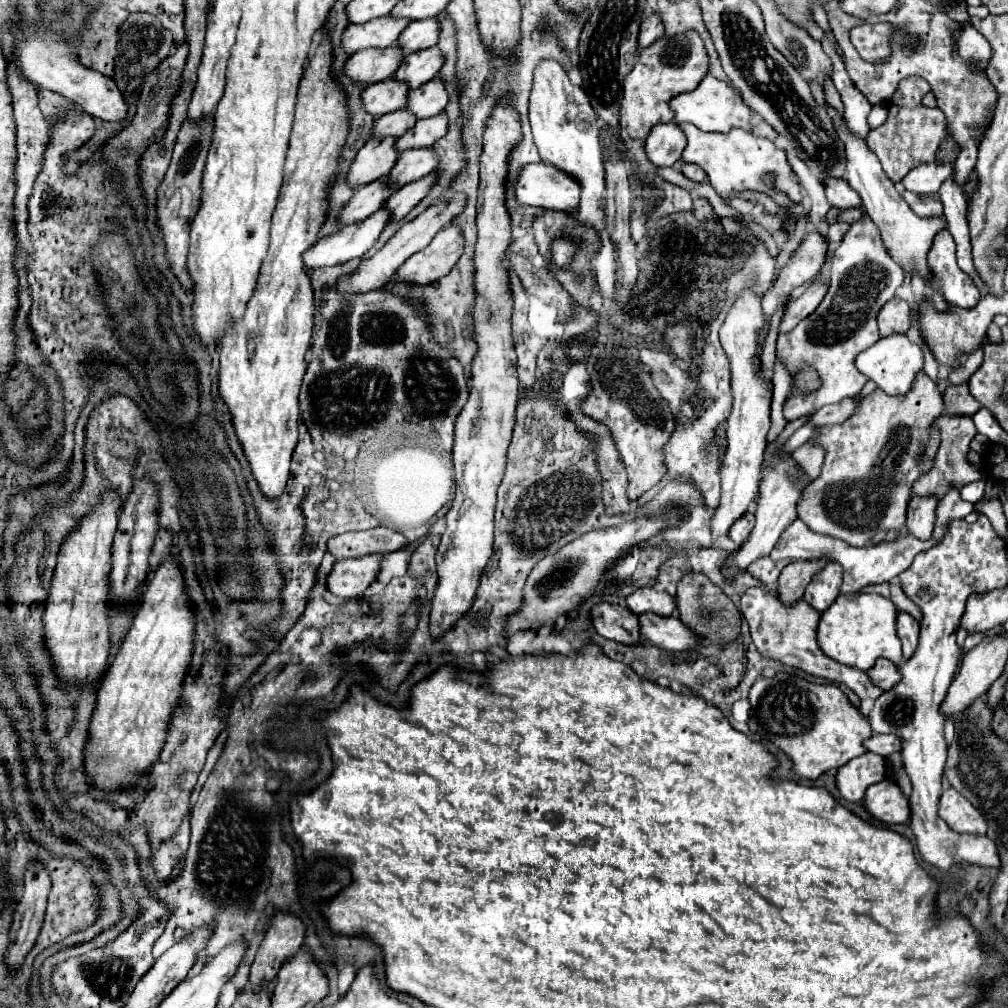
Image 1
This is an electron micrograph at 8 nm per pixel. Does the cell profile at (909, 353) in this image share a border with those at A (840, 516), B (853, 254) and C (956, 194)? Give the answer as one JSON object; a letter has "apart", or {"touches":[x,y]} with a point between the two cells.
{"A":{"touches":[902,393]},"B":{"touches":[859,353]},"C":"apart"}

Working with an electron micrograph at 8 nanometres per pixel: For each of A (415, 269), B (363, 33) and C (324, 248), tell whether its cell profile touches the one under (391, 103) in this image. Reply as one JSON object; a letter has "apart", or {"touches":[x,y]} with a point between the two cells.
{"A":"apart","B":"apart","C":"apart"}

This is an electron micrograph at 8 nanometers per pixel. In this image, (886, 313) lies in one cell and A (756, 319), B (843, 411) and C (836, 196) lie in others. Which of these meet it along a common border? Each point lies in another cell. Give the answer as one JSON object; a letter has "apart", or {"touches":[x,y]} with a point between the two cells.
{"A":"apart","B":"apart","C":"apart"}

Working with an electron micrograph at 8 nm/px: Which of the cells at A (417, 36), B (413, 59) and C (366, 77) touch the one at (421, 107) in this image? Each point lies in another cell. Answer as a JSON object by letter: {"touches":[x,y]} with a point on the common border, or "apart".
{"A":"apart","B":{"touches":[422,83]},"C":"apart"}

